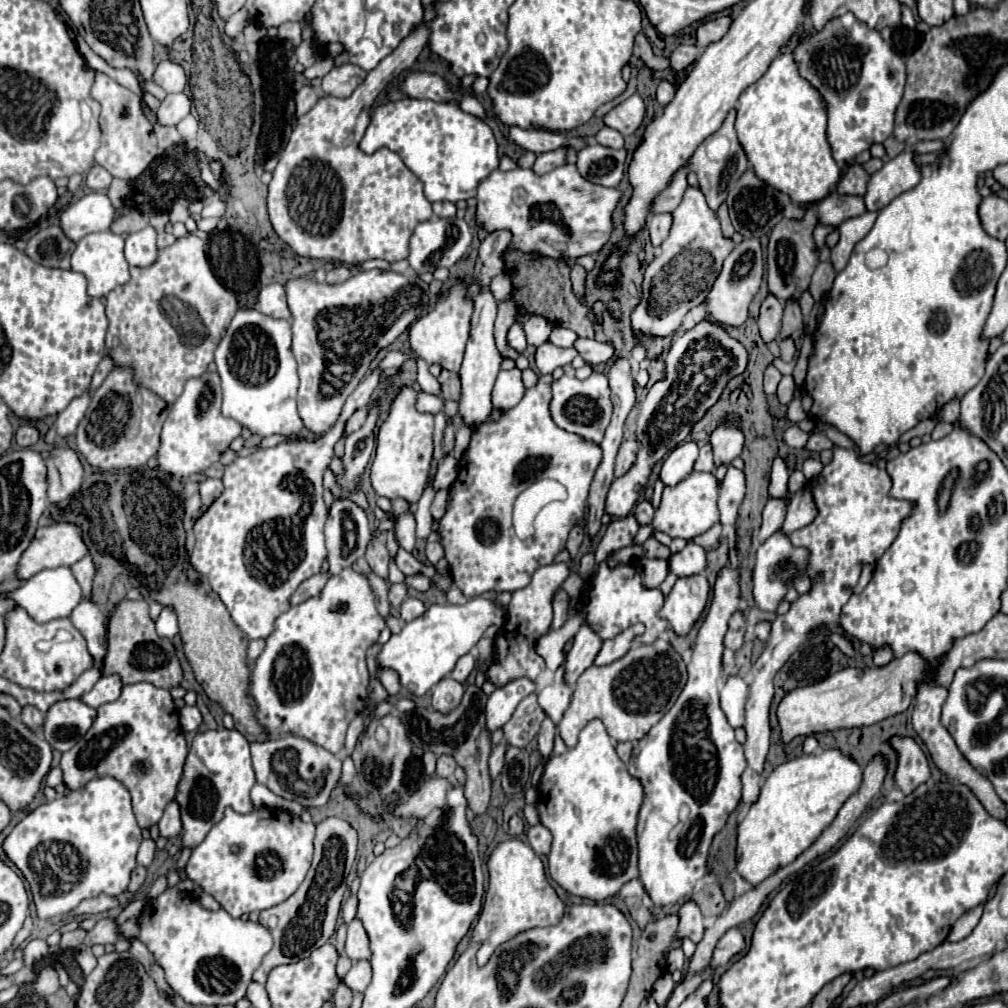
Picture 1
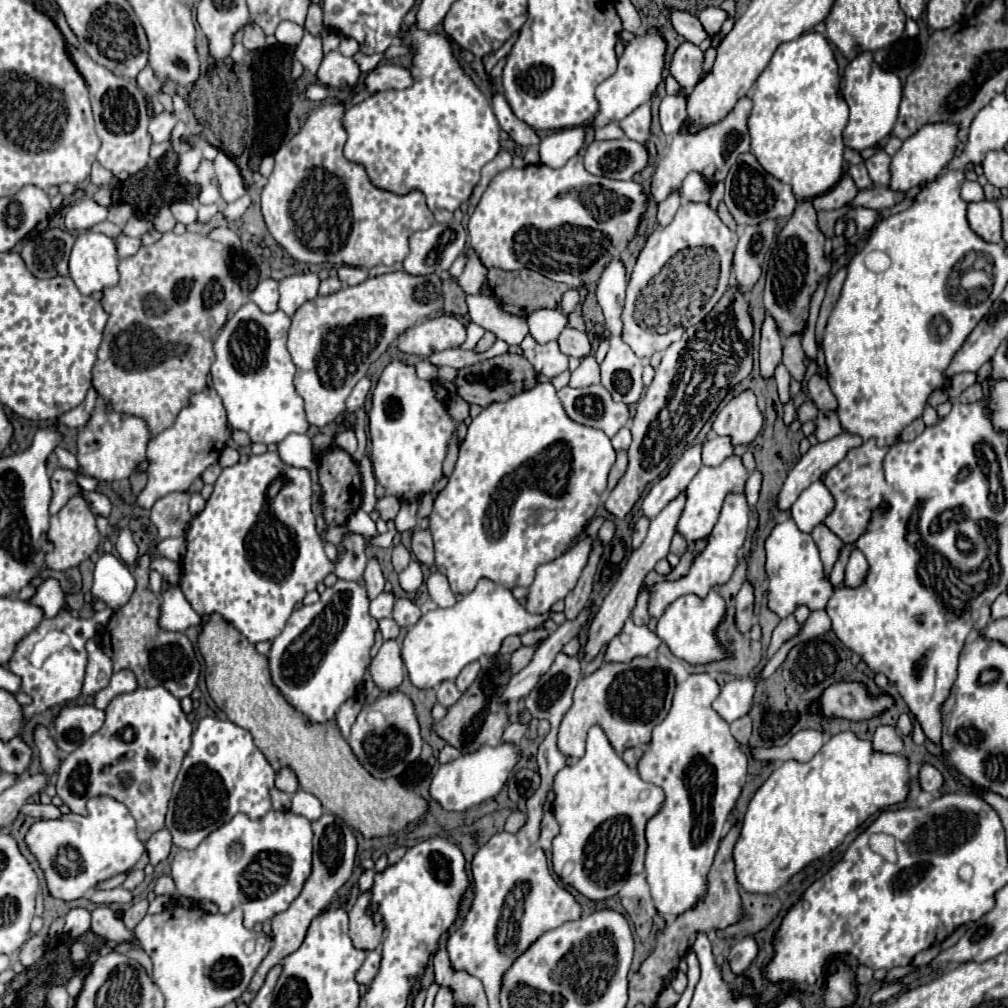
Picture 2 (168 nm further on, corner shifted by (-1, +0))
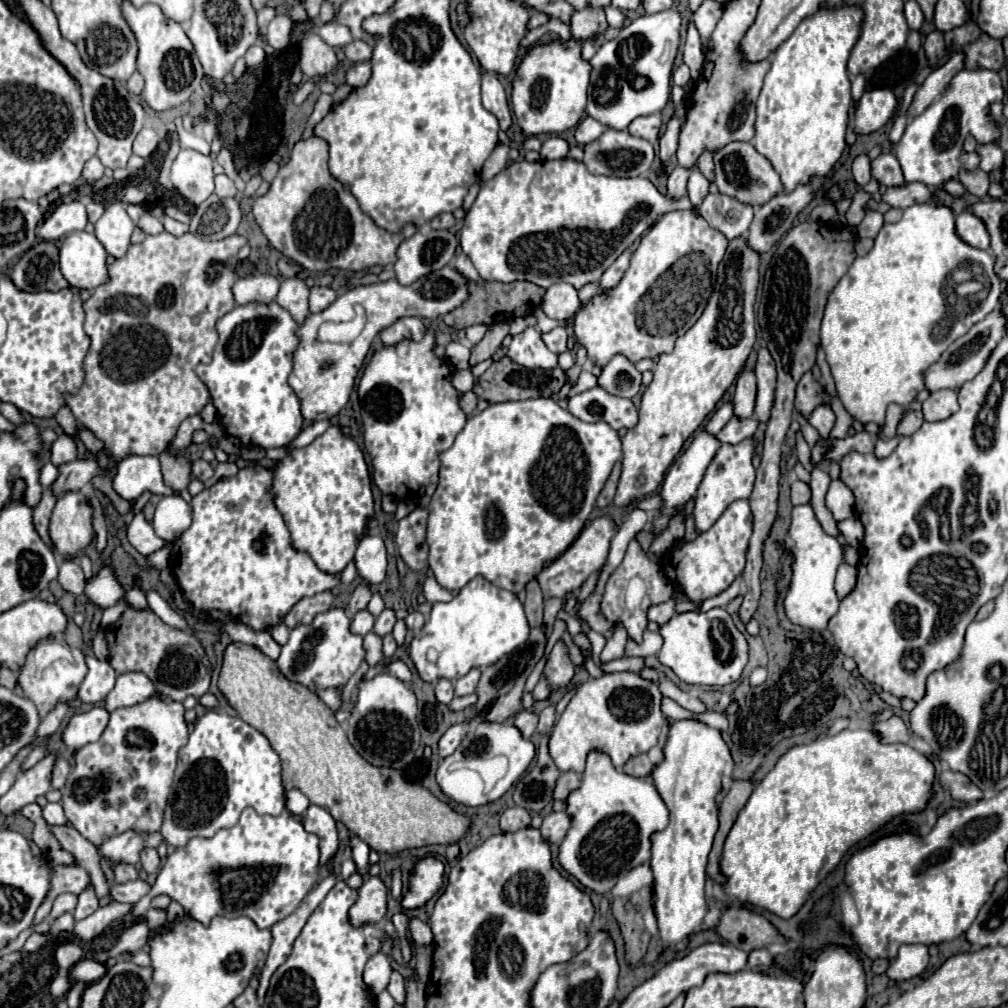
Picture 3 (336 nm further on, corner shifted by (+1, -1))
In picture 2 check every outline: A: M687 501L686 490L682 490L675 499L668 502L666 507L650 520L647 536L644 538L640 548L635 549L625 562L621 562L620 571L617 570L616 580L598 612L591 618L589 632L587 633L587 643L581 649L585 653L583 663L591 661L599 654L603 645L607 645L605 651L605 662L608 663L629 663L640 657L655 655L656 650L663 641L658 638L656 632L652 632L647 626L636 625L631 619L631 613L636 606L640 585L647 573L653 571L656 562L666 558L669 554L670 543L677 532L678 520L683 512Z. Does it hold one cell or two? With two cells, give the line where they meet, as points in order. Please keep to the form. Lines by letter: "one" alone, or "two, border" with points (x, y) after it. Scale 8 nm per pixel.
A: two, border (630, 618), (623, 623), (622, 628), (609, 641), (609, 644)

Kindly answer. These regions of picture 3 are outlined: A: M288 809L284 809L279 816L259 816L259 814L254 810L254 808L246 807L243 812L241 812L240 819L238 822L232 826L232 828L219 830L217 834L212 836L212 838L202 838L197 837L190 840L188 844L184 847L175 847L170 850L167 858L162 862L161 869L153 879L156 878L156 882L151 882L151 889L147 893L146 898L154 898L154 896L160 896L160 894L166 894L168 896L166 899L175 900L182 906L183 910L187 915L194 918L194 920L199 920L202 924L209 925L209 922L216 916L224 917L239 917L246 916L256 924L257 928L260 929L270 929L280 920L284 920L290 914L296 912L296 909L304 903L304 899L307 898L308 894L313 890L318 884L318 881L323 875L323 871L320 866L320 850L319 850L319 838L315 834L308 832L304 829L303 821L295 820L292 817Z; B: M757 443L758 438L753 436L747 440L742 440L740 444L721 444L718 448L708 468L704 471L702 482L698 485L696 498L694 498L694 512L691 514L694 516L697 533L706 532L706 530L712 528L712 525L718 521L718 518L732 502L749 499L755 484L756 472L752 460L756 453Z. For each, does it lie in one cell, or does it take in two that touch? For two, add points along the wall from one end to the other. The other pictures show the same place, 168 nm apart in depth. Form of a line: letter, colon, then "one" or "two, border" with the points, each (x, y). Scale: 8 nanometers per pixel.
A: one
B: one

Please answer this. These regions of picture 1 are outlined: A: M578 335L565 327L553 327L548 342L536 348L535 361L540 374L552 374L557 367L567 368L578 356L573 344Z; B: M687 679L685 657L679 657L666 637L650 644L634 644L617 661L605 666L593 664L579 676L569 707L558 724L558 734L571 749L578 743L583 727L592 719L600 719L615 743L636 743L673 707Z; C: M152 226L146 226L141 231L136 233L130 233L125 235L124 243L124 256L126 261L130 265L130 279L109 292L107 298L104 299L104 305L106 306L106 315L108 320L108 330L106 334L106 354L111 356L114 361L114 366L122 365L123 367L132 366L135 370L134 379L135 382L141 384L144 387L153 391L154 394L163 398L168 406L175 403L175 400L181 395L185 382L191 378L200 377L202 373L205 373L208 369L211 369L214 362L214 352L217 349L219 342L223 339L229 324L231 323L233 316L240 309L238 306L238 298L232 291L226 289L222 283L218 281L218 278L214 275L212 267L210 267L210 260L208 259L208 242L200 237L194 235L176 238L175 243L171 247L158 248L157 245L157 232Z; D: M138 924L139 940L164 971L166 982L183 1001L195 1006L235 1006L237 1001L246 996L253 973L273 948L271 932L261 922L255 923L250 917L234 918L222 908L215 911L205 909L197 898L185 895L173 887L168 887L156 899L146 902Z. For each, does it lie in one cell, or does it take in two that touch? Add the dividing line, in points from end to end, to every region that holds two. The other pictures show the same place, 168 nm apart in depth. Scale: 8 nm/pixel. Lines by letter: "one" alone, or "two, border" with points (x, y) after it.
A: two, border (548, 342), (564, 348), (571, 347)
B: one
C: two, border (159, 248), (156, 259), (149, 266), (130, 266)
D: one

